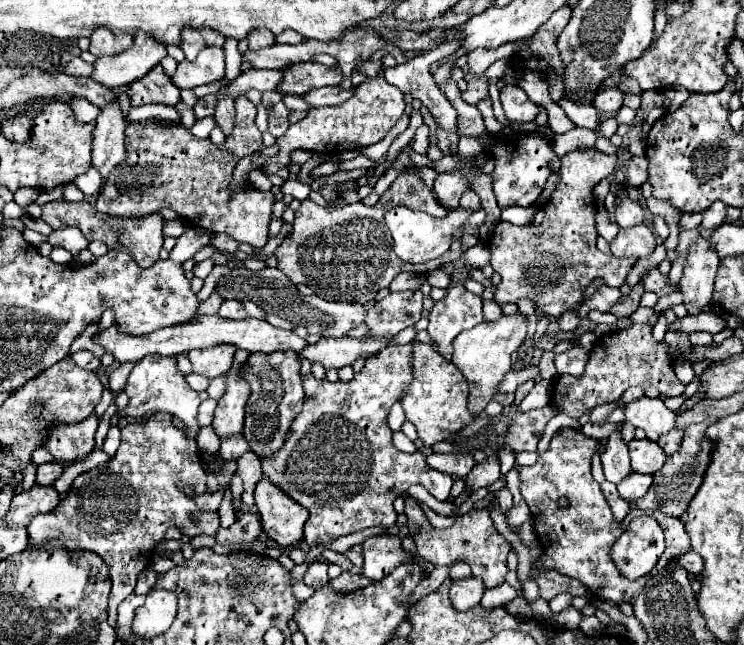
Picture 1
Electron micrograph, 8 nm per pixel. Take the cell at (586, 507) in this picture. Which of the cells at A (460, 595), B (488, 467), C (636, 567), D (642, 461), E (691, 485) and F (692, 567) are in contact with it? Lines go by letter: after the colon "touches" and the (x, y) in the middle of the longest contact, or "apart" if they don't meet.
A: apart
B: apart
C: touches (620, 536)
D: apart
E: touches (659, 511)
F: touches (677, 557)

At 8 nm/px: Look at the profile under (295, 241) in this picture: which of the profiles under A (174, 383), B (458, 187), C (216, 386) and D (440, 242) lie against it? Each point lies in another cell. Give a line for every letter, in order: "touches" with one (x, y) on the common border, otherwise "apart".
A: apart
B: touches (437, 199)
C: apart
D: touches (411, 209)

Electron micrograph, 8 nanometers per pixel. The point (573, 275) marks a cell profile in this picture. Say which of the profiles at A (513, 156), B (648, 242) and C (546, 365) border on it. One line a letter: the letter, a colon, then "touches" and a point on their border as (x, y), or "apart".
A: touches (560, 164)
B: touches (624, 257)
C: apart

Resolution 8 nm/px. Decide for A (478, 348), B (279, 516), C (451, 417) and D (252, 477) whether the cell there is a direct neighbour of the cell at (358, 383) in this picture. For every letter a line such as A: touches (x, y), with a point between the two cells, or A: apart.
A: apart
B: touches (294, 500)
C: touches (411, 366)
D: touches (260, 468)

